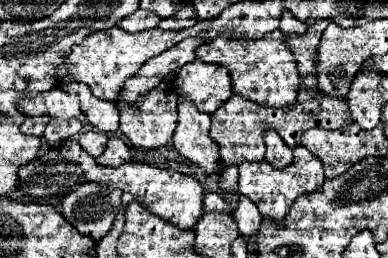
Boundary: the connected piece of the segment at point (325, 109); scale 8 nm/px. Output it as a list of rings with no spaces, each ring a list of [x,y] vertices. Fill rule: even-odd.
[[[320,20],[316,22],[314,26],[308,28],[308,32],[304,36],[286,36],[286,44],[288,48],[292,48],[292,54],[296,56],[296,64],[298,64],[298,72],[300,72],[300,92],[296,96],[296,104],[292,104],[292,108],[260,108],[260,104],[252,104],[252,100],[244,100],[242,96],[232,96],[228,100],[228,104],[222,104],[214,116],[212,116],[212,128],[210,128],[210,138],[220,146],[220,170],[226,170],[228,166],[232,164],[242,164],[244,160],[248,162],[258,162],[264,158],[264,130],[266,128],[274,128],[280,138],[290,146],[290,148],[296,148],[300,144],[300,138],[306,130],[310,128],[324,128],[324,130],[336,130],[336,128],[342,128],[342,126],[348,126],[352,124],[352,116],[348,112],[348,102],[346,100],[334,100],[334,98],[328,98],[328,96],[318,96],[314,94],[314,86],[316,86],[316,46],[322,38],[322,32],[326,30],[328,26],[328,20]]]

